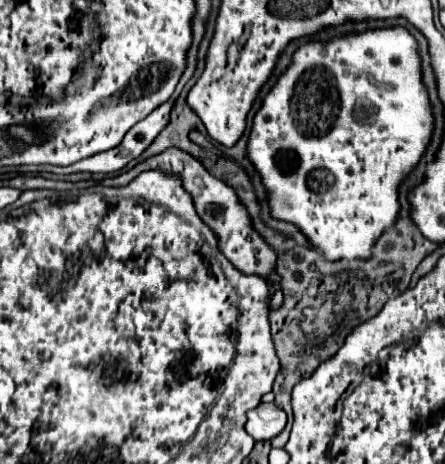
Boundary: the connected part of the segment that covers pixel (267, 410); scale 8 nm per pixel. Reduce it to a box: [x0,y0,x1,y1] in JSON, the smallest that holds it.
[246,402,286,440]

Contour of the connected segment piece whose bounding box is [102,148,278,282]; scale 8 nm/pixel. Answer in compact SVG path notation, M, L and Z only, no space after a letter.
M168 148L158 156L152 156L144 162L140 162L138 166L134 166L132 170L124 172L118 176L106 178L102 180L104 186L124 186L128 184L132 178L136 178L138 174L144 170L160 170L164 174L174 174L182 180L182 186L190 192L192 200L194 200L194 208L198 212L198 216L202 218L202 222L208 224L208 228L212 228L212 232L218 238L218 248L220 252L240 270L240 272L252 272L252 274L260 274L266 278L272 278L274 282L278 282L278 274L272 272L274 270L274 262L276 262L276 252L252 230L250 220L248 220L248 212L244 212L244 206L240 204L240 200L236 200L232 188L228 188L222 180L216 180L202 164L200 160L196 160L194 156L190 156L184 150L178 148Z

